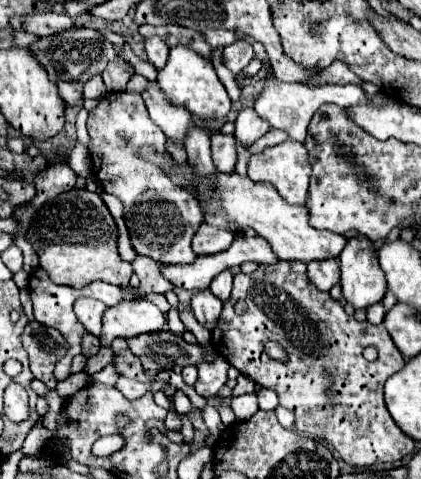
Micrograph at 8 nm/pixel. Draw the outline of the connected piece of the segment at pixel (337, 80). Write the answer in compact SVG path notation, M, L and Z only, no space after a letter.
M333 62L329 68L321 70L309 84L319 86L319 84L349 84L349 82L359 84L361 80L351 70L347 70L343 62Z

